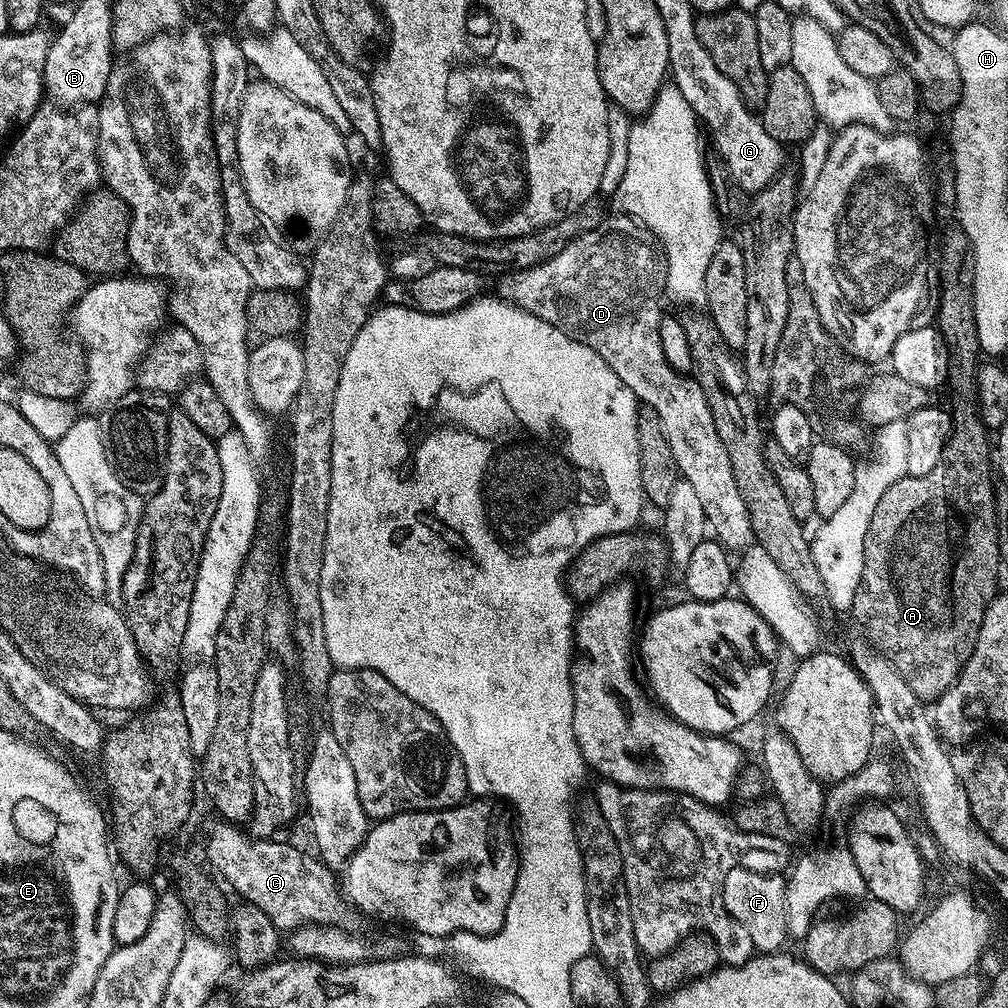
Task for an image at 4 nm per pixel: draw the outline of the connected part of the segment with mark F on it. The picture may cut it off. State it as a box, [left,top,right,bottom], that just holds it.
[721,867,789,954]

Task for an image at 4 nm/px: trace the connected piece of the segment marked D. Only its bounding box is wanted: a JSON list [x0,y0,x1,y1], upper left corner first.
[499,214,754,550]

